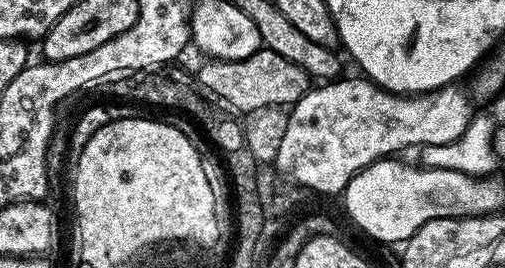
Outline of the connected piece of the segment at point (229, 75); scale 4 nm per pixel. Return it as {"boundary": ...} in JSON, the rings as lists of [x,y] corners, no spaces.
{"boundary":[[[262,47],[240,61],[207,59],[202,63],[204,65],[197,72],[198,81],[211,92],[212,97],[240,114],[254,115],[260,111],[274,110],[275,105],[290,107],[303,98],[313,85],[312,78],[301,71],[297,63],[289,63],[289,59],[281,59],[281,55]]]}

